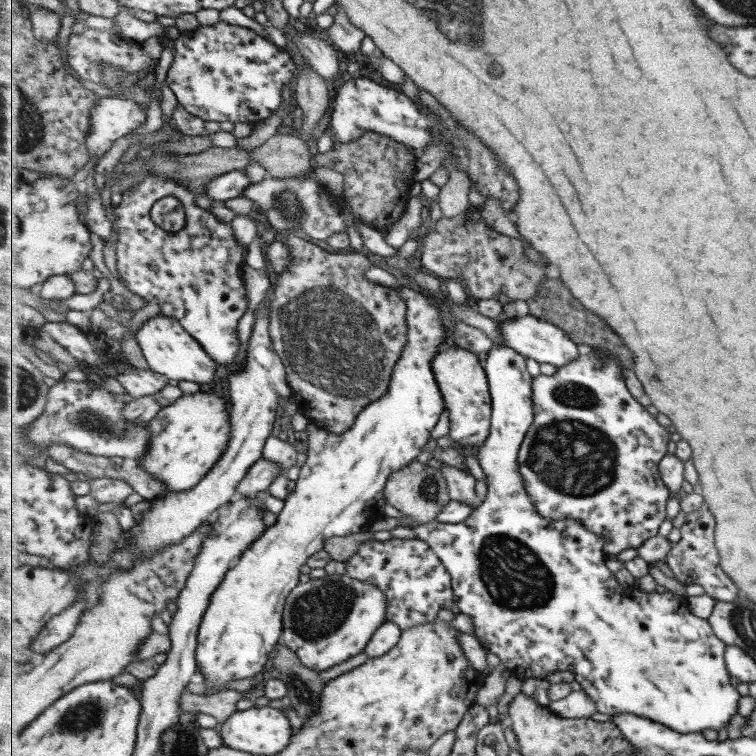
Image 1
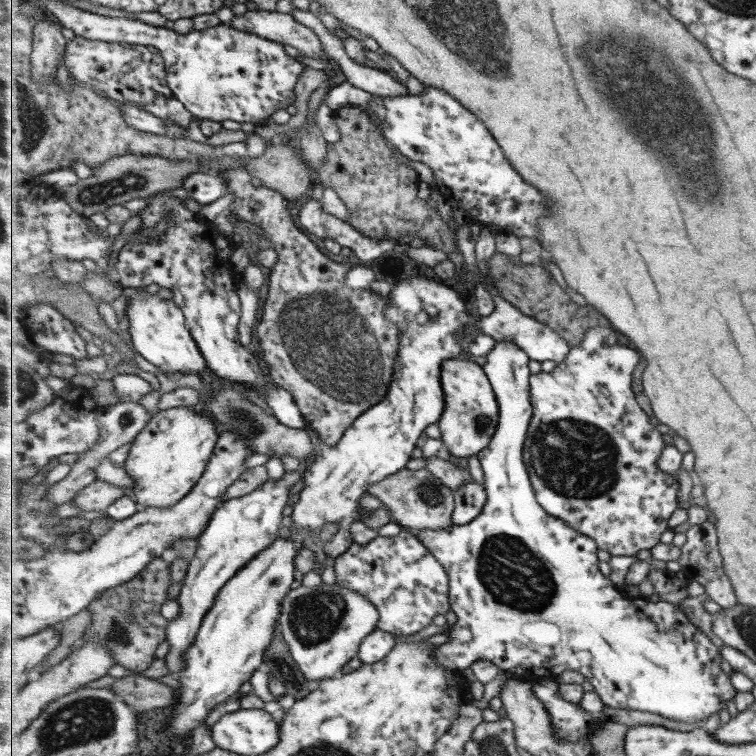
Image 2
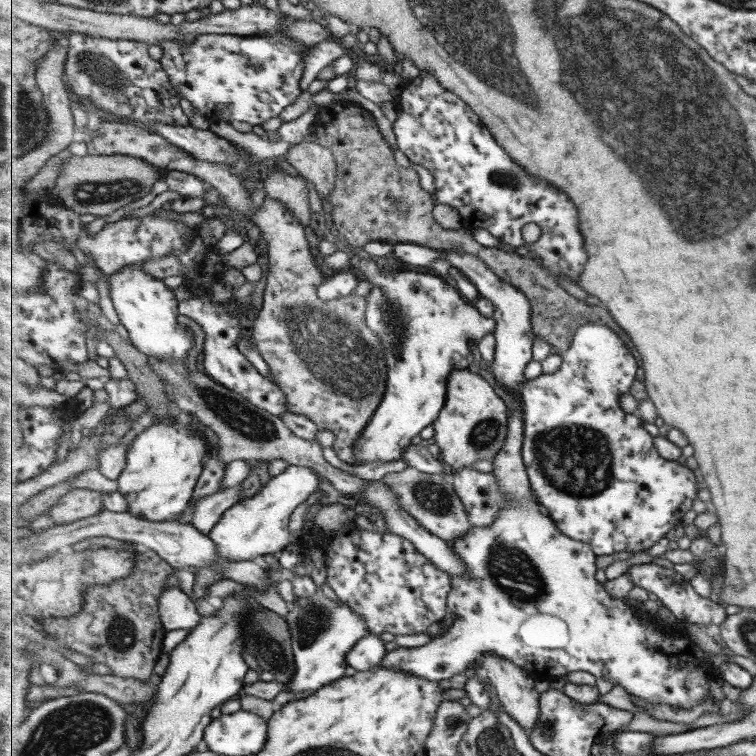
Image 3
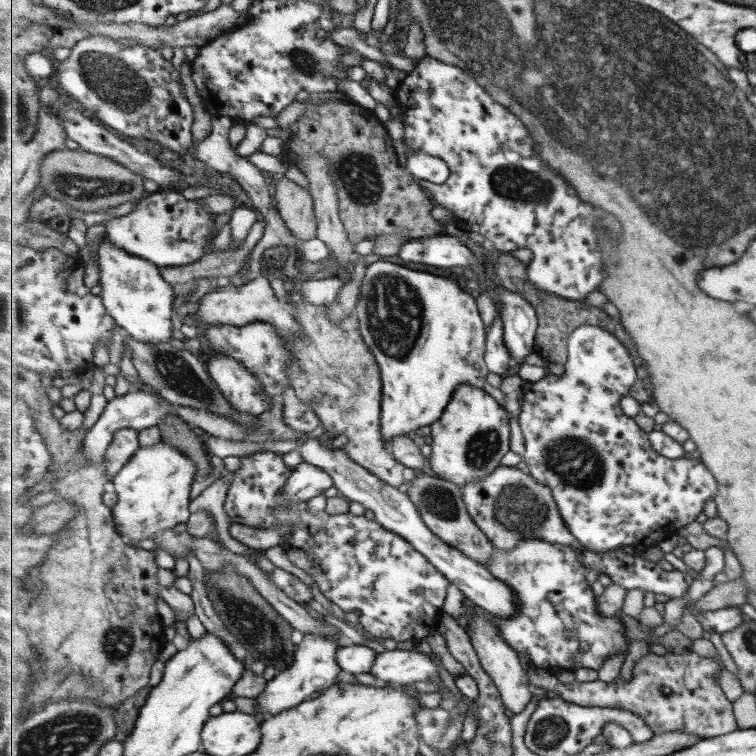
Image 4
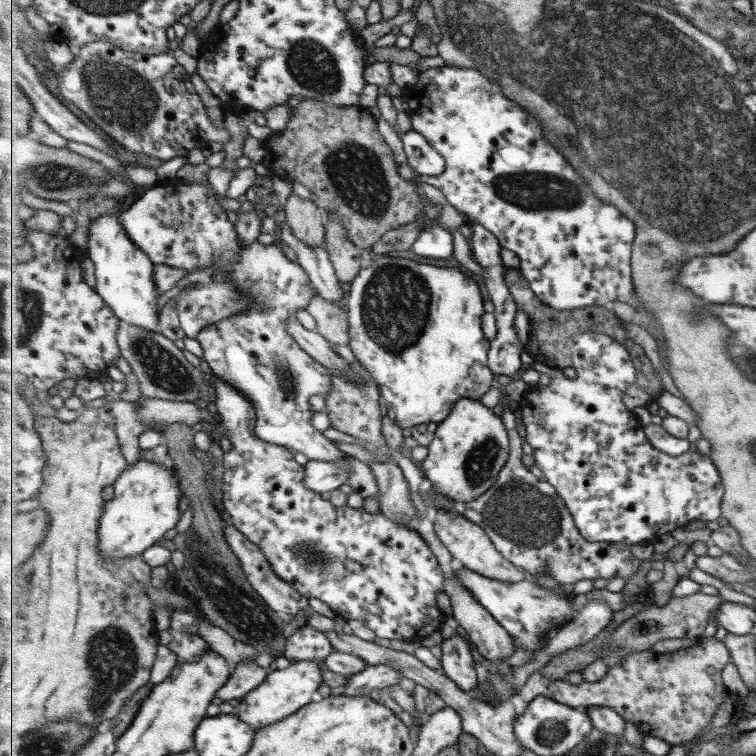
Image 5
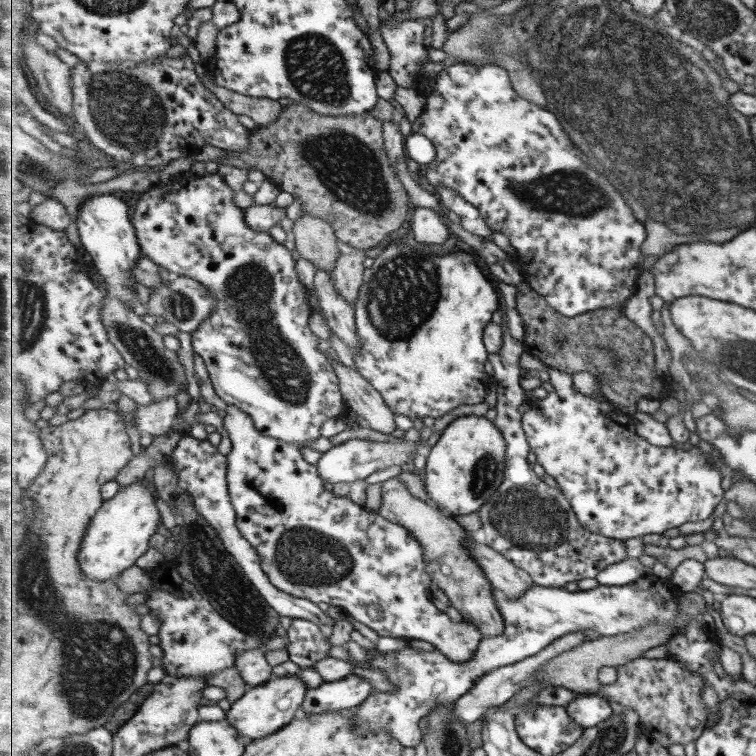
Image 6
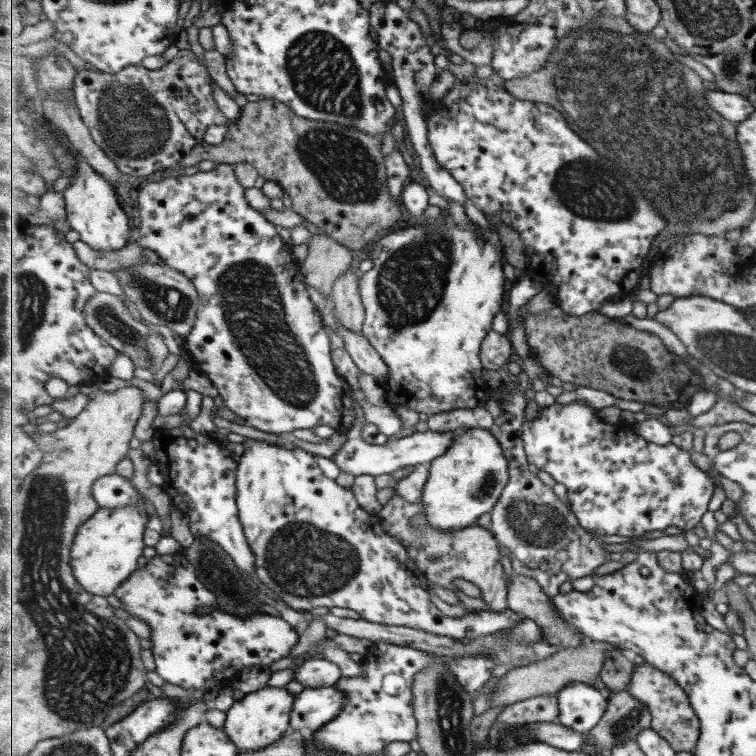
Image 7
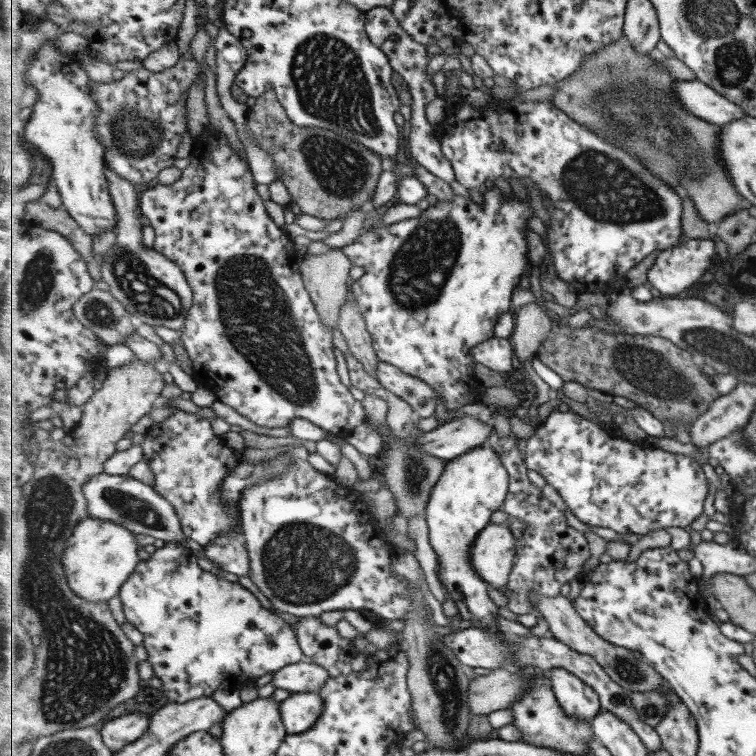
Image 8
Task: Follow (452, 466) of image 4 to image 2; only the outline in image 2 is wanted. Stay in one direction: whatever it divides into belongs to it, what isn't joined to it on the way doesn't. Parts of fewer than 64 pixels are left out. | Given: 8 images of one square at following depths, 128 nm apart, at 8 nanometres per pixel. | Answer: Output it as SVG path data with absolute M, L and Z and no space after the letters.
M465 355L444 362L441 373L446 410L439 422L441 440L449 450L451 457L465 458L478 456L481 451L489 448L493 435L500 426L500 404L488 373L477 362L469 360Z

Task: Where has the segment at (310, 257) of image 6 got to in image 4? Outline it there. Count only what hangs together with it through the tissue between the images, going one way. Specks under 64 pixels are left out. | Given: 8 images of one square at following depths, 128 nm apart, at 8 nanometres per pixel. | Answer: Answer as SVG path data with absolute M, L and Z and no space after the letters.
M280 177L275 184L274 200L287 228L299 239L314 239L318 233L314 199L310 190L301 188L297 182Z

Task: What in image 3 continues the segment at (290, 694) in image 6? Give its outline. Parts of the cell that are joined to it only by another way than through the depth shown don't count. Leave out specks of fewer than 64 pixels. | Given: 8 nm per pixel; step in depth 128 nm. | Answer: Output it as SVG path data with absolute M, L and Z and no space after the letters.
M321 589L309 598L296 597L285 617L292 635L296 660L296 676L287 686L293 691L320 691L325 686L339 681L347 672L347 656L359 640L370 635L368 621L354 612L351 606L325 596Z

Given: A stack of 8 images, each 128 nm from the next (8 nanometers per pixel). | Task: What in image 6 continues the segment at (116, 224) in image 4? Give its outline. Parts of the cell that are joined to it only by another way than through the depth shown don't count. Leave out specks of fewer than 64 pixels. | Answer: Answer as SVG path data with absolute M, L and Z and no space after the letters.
M217 173L203 176L203 178L197 178L197 176L189 178L189 174L187 174L183 178L183 182L168 182L162 185L155 183L148 191L141 194L132 215L132 222L136 226L143 255L148 256L153 262L165 268L171 275L187 276L201 282L209 289L209 293L213 297L217 297L217 310L213 310L213 314L209 314L205 318L205 322L191 334L191 345L193 351L203 358L211 383L219 398L223 399L224 402L237 405L252 416L256 427L265 436L305 446L307 442L315 442L317 438L321 438L325 421L340 418L347 411L340 377L337 376L336 369L333 368L329 358L325 356L325 352L321 350L321 338L315 336L309 328L309 318L315 310L311 303L310 293L301 284L301 278L295 270L295 264L297 264L296 252L287 250L283 243L279 244L279 242L273 240L268 232L255 232L245 222L246 210L241 210L241 208L235 206L235 202L233 202L234 194L233 190L227 186L227 182Z

